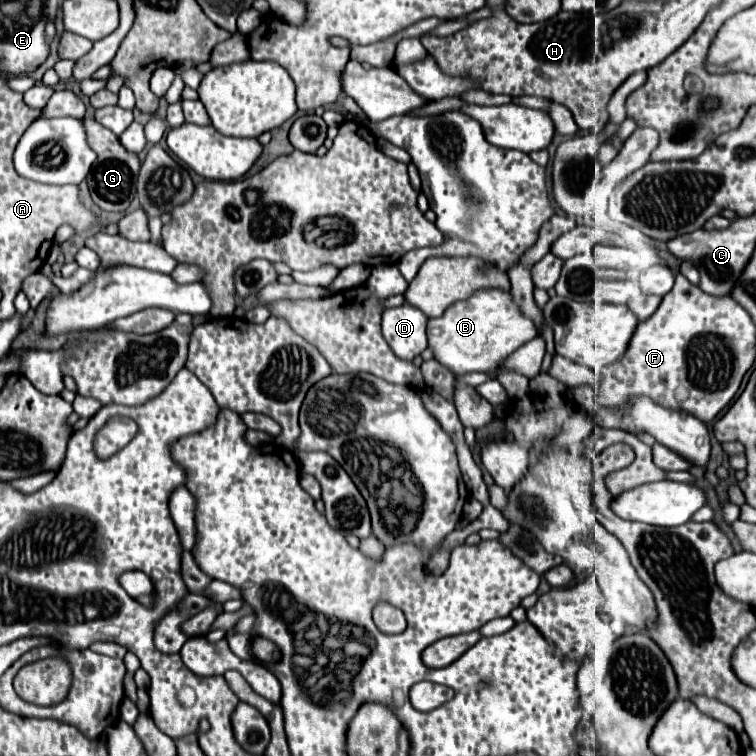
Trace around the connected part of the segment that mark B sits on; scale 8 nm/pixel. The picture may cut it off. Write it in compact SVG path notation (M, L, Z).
M478 290L468 300L450 306L440 318L428 320L426 336L434 360L442 362L448 370L454 370L454 374L492 372L514 350L536 338L536 326L520 314L510 292Z

